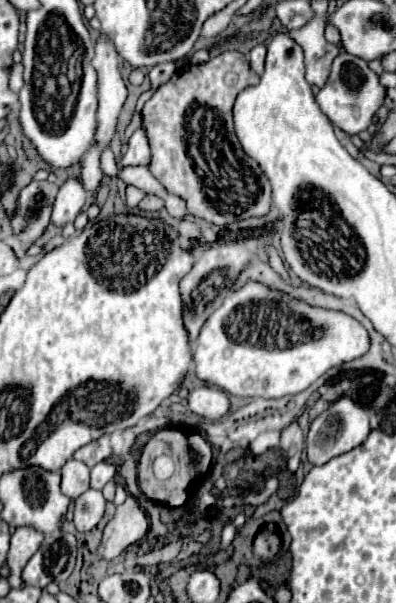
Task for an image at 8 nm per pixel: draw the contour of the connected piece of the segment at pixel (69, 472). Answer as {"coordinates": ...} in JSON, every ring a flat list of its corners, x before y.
{"coordinates":[[70,459,62,467,62,493,78,499,90,487,90,467,82,461]]}

